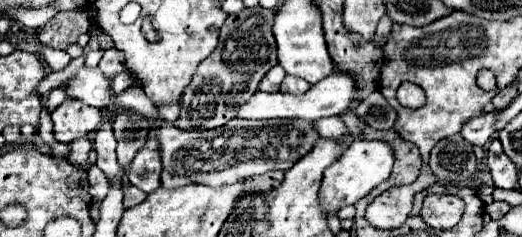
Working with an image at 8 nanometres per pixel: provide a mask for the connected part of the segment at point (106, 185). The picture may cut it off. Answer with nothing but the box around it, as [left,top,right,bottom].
[88,166,110,200]

